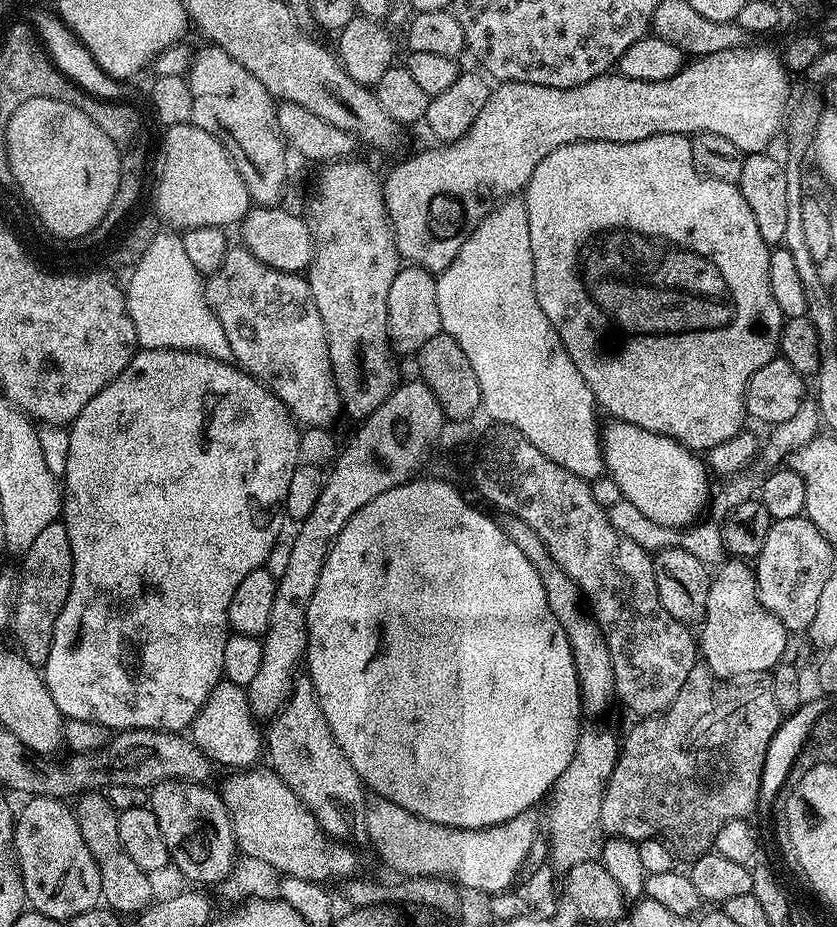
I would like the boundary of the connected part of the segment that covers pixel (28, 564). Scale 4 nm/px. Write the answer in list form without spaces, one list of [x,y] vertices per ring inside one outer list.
[[[62,522],[45,526],[38,538],[30,545],[30,550],[23,553],[24,577],[18,580],[18,599],[12,610],[10,632],[16,635],[20,655],[37,666],[42,666],[50,654],[50,642],[54,638],[54,622],[70,594],[72,585],[72,551],[70,534]]]

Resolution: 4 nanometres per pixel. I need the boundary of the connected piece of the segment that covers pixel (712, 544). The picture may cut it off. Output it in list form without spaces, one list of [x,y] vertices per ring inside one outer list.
[[[812,398],[804,399],[802,406],[798,406],[798,411],[794,413],[794,418],[789,418],[788,421],[781,424],[771,425],[769,432],[772,433],[768,436],[768,445],[765,448],[763,445],[751,471],[741,475],[735,482],[725,483],[728,485],[718,491],[717,494],[715,491],[715,494],[711,497],[706,516],[709,516],[712,520],[701,519],[691,526],[667,528],[658,522],[654,522],[654,518],[646,518],[646,514],[642,514],[642,510],[638,510],[638,506],[634,506],[634,502],[624,499],[615,506],[606,509],[610,518],[610,526],[614,526],[614,530],[618,530],[618,534],[626,534],[626,538],[638,542],[638,546],[642,546],[650,554],[655,554],[662,548],[681,548],[686,550],[686,554],[694,554],[694,558],[698,558],[704,564],[709,566],[719,565],[726,556],[724,533],[722,531],[724,521],[727,520],[734,509],[742,506],[742,502],[753,499],[759,493],[760,481],[764,479],[767,473],[781,467],[787,461],[790,453],[797,452],[800,445],[805,444],[807,440],[813,440],[821,431],[821,428],[819,406],[816,400]]]

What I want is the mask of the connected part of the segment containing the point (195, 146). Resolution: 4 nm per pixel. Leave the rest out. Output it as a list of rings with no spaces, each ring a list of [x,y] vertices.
[[[194,123],[174,124],[167,129],[164,136],[164,145],[160,148],[160,173],[156,176],[156,208],[161,221],[168,220],[173,229],[185,228],[222,228],[228,224],[239,225],[253,207],[254,201],[242,174],[236,169],[235,162],[228,155],[223,144],[216,137],[211,136]]]

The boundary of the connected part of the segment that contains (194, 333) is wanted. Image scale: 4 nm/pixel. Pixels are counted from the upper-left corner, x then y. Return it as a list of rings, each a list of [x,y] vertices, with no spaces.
[[[162,230],[146,246],[146,254],[131,269],[132,277],[126,283],[124,301],[130,314],[130,322],[134,322],[136,343],[141,349],[173,348],[183,352],[201,352],[215,360],[232,360],[230,342],[226,339],[226,330],[222,330],[222,322],[214,314],[214,310],[206,302],[204,293],[205,277],[190,262],[186,250],[182,246],[182,235],[176,230]]]

